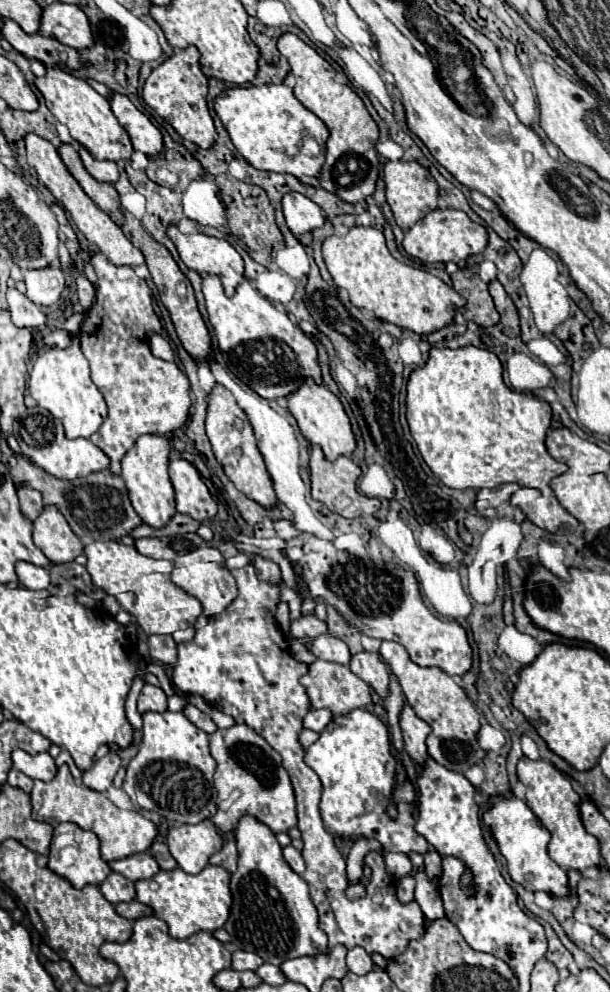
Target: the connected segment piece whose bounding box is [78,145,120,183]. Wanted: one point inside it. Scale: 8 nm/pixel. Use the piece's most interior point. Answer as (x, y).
(101, 170)

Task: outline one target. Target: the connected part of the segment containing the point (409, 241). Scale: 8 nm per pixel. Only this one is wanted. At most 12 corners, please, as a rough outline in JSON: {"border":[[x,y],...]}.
{"border":[[434,209],[404,233],[422,263],[458,263],[488,235],[464,211]]}

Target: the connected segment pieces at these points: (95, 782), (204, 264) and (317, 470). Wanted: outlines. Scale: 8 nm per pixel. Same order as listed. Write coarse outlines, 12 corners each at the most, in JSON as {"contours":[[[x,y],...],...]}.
{"contours":[[[114,751],[100,757],[82,783],[94,791],[110,789],[122,759]],[[166,233],[186,267],[218,275],[226,295],[244,279],[244,261],[226,239]],[[310,449],[310,495],[330,511],[354,519],[374,515],[380,501],[360,495],[360,467],[326,461]]]}

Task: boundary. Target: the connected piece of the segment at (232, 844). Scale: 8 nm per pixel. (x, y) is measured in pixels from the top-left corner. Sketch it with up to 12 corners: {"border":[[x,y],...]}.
{"border":[[236,841],[210,857],[210,865],[220,865],[228,873],[236,871]]}

